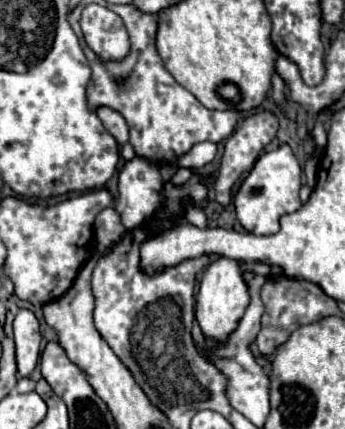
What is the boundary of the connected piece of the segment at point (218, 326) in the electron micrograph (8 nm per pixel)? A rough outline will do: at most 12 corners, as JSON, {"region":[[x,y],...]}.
{"region":[[211,262],[199,282],[195,320],[225,344],[249,292],[239,262]]}

